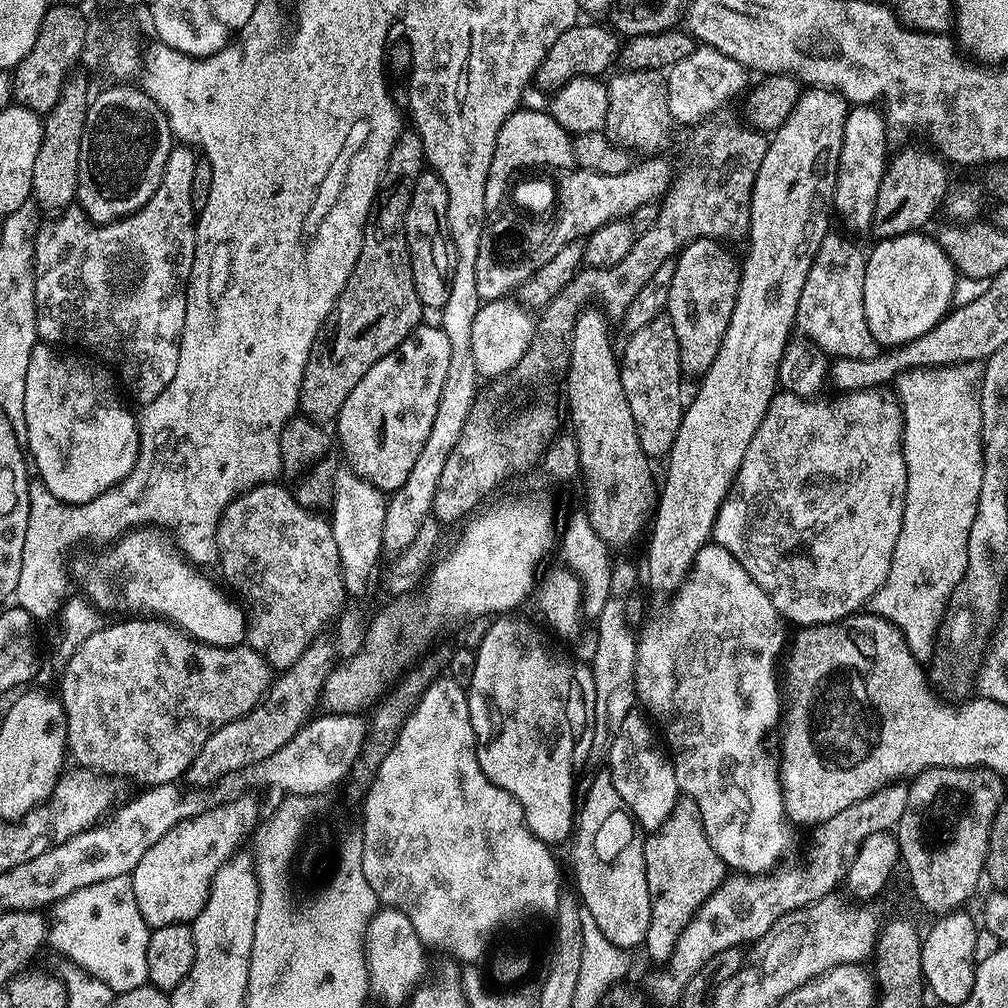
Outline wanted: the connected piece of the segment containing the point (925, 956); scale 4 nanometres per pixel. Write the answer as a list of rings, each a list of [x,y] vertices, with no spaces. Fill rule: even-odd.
[[[957,910],[949,914],[939,917],[940,920],[927,933],[922,936],[920,945],[920,957],[922,958],[922,974],[924,982],[929,993],[932,992],[944,1004],[952,1004],[958,1006],[972,992],[972,987],[976,981],[976,964],[974,961],[976,956],[976,928],[978,932],[978,924],[972,921],[972,916],[968,910]]]

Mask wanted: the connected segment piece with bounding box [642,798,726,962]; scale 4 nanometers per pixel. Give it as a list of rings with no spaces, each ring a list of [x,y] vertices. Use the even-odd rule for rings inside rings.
[[[687,798],[677,800],[674,810],[670,810],[670,818],[659,831],[651,833],[644,840],[644,861],[646,886],[650,890],[650,926],[646,930],[642,948],[643,951],[648,951],[650,959],[667,962],[676,950],[678,938],[686,930],[688,923],[696,917],[697,910],[718,890],[720,883],[726,878],[726,866],[706,838],[706,830],[702,826],[702,814],[698,814],[698,806]]]

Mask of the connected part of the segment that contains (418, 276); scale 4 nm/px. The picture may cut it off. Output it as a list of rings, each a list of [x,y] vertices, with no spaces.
[[[431,170],[416,179],[408,209],[404,211],[404,229],[410,254],[410,266],[414,274],[414,290],[418,290],[418,298],[425,309],[439,310],[446,306],[446,298],[450,298],[450,282],[454,278],[456,252],[448,238],[446,226],[446,186],[442,186],[436,173]]]

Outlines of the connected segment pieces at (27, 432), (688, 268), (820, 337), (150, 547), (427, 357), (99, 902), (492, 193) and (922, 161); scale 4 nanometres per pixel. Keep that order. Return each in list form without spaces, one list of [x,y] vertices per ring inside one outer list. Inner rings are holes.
[[[38,342],[30,354],[30,366],[26,366],[26,398],[22,405],[22,411],[24,411],[24,428],[22,424],[22,436],[26,441],[27,455],[34,465],[35,475],[41,483],[44,484],[50,494],[68,504],[82,504],[90,502],[91,499],[98,498],[104,491],[110,490],[115,484],[120,483],[121,480],[128,477],[130,470],[136,465],[136,459],[140,453],[140,425],[138,423],[137,413],[135,411],[132,413],[131,410],[124,405],[125,397],[118,387],[117,377],[113,375],[103,363],[97,362],[87,355],[84,355],[85,357],[75,356],[75,354],[72,353],[75,351],[72,350],[64,350],[68,352],[59,352],[60,350],[59,347],[53,346],[47,342]]]
[[[696,240],[693,244],[683,245],[675,257],[666,314],[678,338],[680,366],[685,373],[707,372],[722,346],[726,326],[734,310],[740,285],[740,268],[724,248],[727,247],[718,240]]]
[[[814,258],[810,266],[810,274],[806,274],[806,286],[802,286],[802,298],[798,298],[798,314],[796,315],[795,331],[805,341],[827,353],[829,357],[846,359],[872,359],[881,351],[874,334],[870,334],[870,326],[866,322],[864,309],[864,288],[856,288],[852,280],[848,284],[836,284],[836,276],[832,276],[836,268],[828,264],[820,264]]]
[[[159,526],[134,528],[105,548],[108,549],[98,553],[93,560],[88,556],[80,556],[70,564],[71,575],[80,579],[85,594],[98,607],[109,608],[112,612],[126,612],[122,614],[139,614],[144,618],[163,618],[185,636],[202,644],[212,644],[215,648],[234,648],[245,639],[246,617],[243,607],[235,599],[228,600],[227,591],[219,592],[200,573],[203,571],[180,551],[177,541],[165,529]]]
[[[421,323],[397,348],[390,350],[386,358],[374,362],[374,366],[366,370],[362,382],[350,390],[350,398],[342,402],[342,410],[334,421],[334,436],[339,449],[344,450],[349,460],[347,463],[385,494],[396,492],[406,478],[410,478],[410,470],[414,470],[414,461],[418,454],[422,454],[422,446],[426,446],[434,413],[438,411],[438,397],[442,394],[442,382],[446,382],[446,369],[450,362],[450,341],[446,339],[443,328],[432,324]]]
[[[131,876],[106,878],[94,886],[82,886],[50,908],[47,943],[64,955],[67,963],[75,964],[86,974],[106,982],[114,994],[129,992],[148,983],[146,946],[150,929],[138,910]]]
[[[527,106],[521,107],[514,114],[510,114],[510,118],[506,118],[506,122],[502,126],[502,130],[498,130],[498,142],[494,146],[494,162],[490,162],[490,174],[486,178],[486,202],[489,206],[497,203],[496,196],[500,196],[509,187],[512,172],[516,172],[519,168],[532,168],[535,164],[545,164],[548,168],[560,168],[559,170],[568,170],[575,165],[575,146],[573,137],[568,133],[561,124],[553,118],[547,111],[535,112]]]
[[[904,148],[887,161],[884,177],[878,186],[878,198],[872,211],[874,232],[880,240],[888,240],[891,236],[907,236],[909,232],[920,232],[923,224],[931,218],[936,206],[947,197],[949,165],[935,151],[927,152],[924,148]]]

